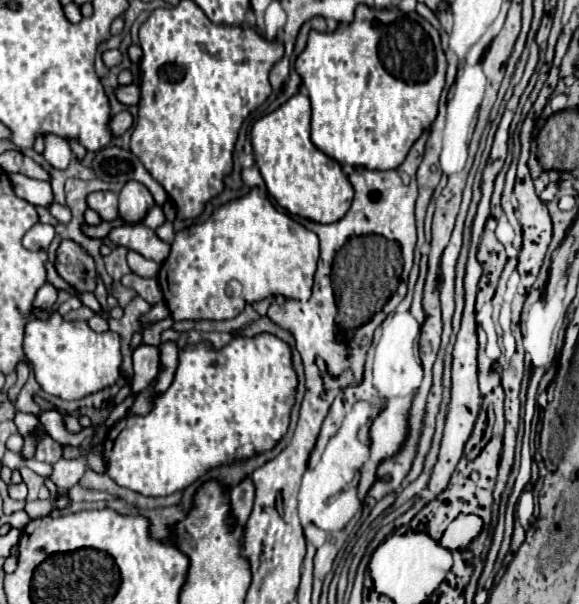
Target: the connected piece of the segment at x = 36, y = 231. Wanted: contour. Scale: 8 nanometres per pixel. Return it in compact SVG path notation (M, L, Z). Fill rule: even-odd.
M38 222L36 226L32 226L32 228L26 232L22 244L24 244L28 250L46 250L46 248L50 246L50 242L54 240L54 236L56 236L56 232L54 232L52 226Z

